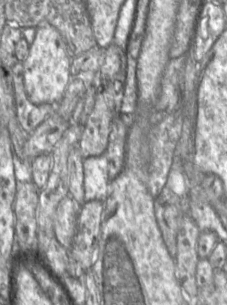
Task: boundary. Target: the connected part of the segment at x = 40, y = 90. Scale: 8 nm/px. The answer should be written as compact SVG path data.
M47 22L39 23L36 27L34 41L29 45L28 55L23 61L24 88L31 103L56 105L61 100L72 78L71 59L72 56L59 31Z

